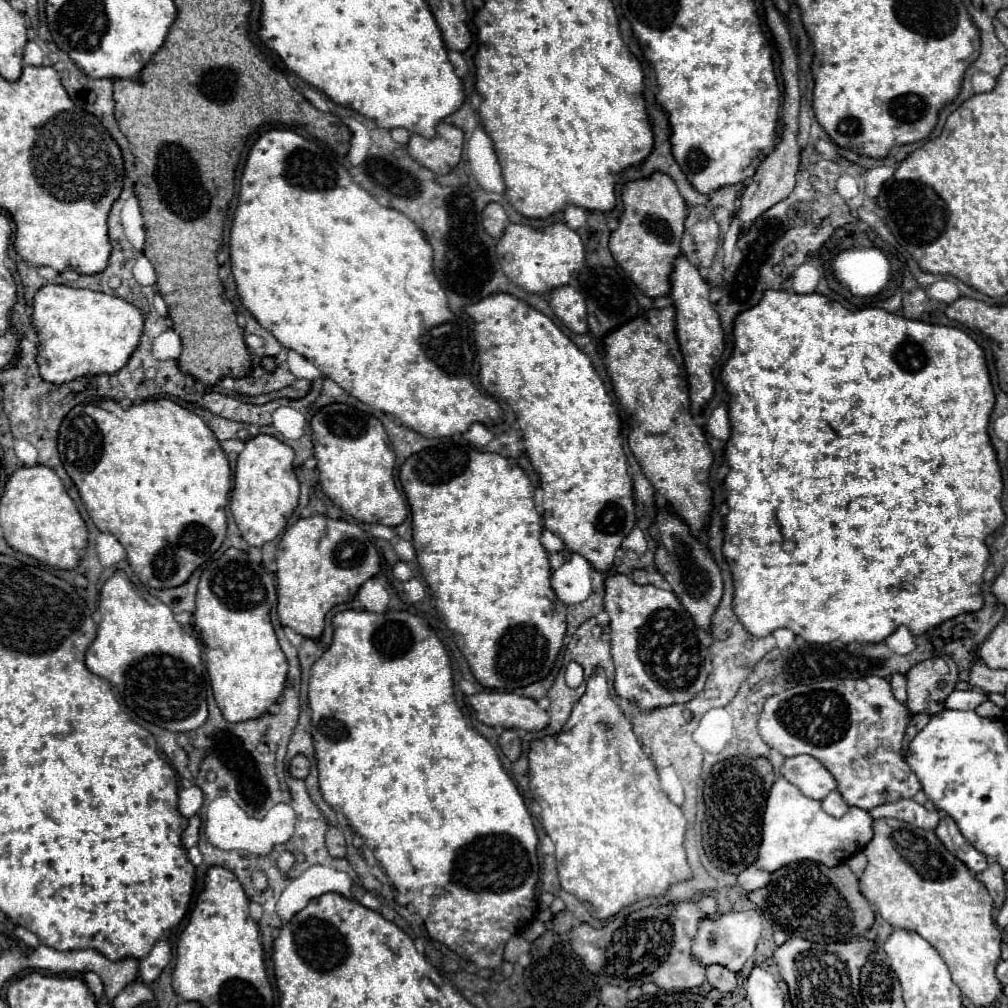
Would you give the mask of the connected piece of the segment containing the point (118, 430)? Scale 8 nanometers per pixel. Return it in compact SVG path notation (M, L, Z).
M104 399L96 405L76 405L76 409L72 409L68 413L68 417L62 421L60 427L60 435L58 435L58 449L60 449L60 457L64 461L64 469L68 471L68 475L72 477L72 481L76 483L80 497L86 505L88 515L92 517L94 525L102 531L102 533L112 533L126 549L128 553L128 563L132 567L132 571L138 575L138 579L152 587L152 589L174 589L184 585L190 575L208 559L212 559L212 555L220 549L224 537L226 537L226 523L224 523L224 511L228 505L228 497L230 497L230 463L226 459L226 453L220 447L220 441L214 437L214 433L208 429L208 425L192 411L180 407L178 403L170 401L170 399L158 399L158 401L144 401L140 405L132 405L128 411L124 411L120 407L120 403L112 401L112 399Z

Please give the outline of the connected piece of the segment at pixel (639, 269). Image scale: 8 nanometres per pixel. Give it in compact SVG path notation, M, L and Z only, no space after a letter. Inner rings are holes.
M662 173L628 183L622 191L622 201L624 213L620 217L620 227L610 237L612 257L650 299L670 295L670 273L674 271L676 257L682 255L680 239L684 235L686 201L680 197L676 183Z

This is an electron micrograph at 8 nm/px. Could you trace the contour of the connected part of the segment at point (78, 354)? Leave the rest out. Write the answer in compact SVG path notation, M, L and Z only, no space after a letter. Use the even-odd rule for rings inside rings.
M44 285L36 293L32 323L40 337L40 375L56 385L82 375L118 373L136 351L144 327L142 313L132 303L116 295L66 285Z

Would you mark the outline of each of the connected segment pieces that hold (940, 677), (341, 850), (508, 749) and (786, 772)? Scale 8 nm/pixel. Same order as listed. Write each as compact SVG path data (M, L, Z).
M946 657L946 661L928 659L928 661L922 661L920 665L914 665L910 673L906 675L906 679L908 679L908 701L906 701L908 713L910 715L918 715L918 713L936 715L944 711L944 701L958 683L958 667L950 657Z
M328 827L328 833L326 833L326 847L328 847L328 853L330 853L332 857L346 857L344 835L342 835L336 827Z
M504 731L498 739L500 743L500 749L502 753L510 759L510 761L516 761L520 755L522 755L522 745L520 745L520 739L516 735L516 731Z
M808 755L786 759L782 775L812 799L824 799L838 787L834 775L820 761Z

